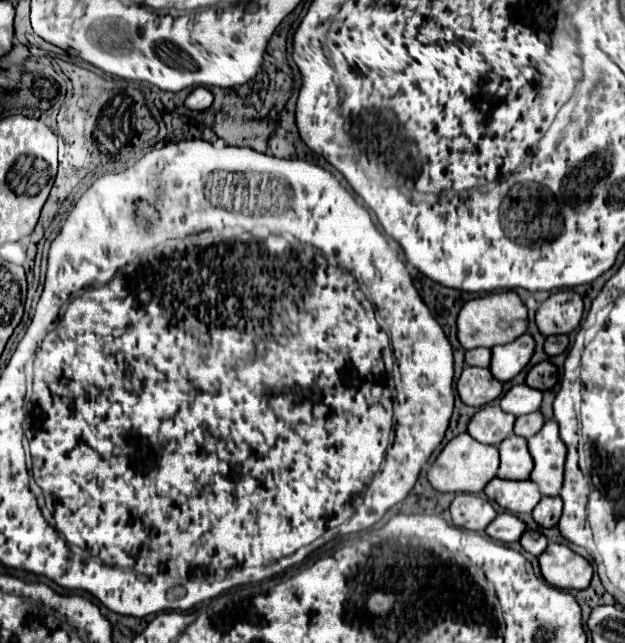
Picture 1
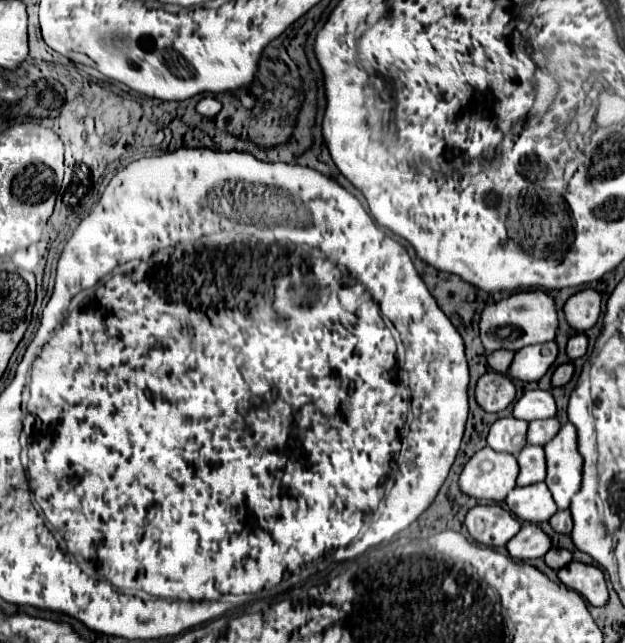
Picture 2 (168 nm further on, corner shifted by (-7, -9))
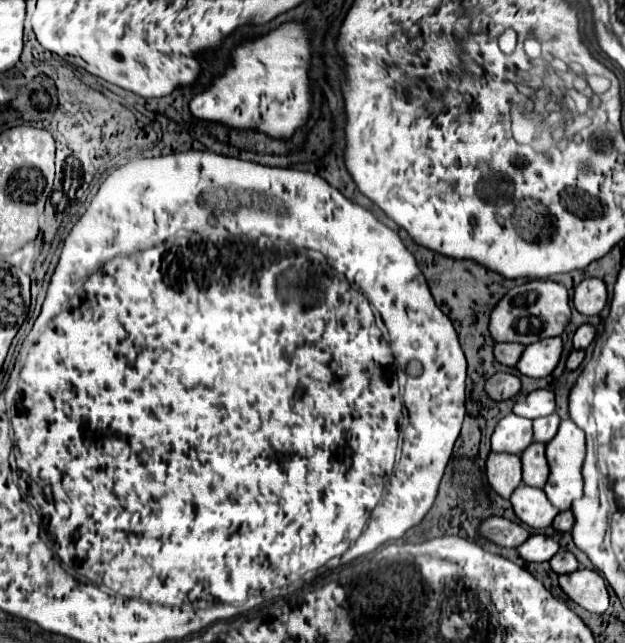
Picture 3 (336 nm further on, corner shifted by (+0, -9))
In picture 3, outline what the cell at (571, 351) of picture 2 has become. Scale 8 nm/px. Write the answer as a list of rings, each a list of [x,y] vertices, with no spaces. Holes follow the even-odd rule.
[[[582,325],[582,327],[578,327],[578,331],[574,333],[574,339],[572,339],[574,349],[586,349],[586,347],[592,343],[594,333],[596,333],[596,329],[594,329],[592,325]]]

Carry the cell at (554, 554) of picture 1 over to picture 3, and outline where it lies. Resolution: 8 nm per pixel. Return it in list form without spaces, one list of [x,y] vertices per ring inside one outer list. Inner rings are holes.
[[[576,569],[576,573],[560,575],[558,581],[560,581],[562,591],[564,591],[574,603],[578,603],[580,607],[584,607],[586,611],[600,615],[600,613],[604,613],[604,611],[608,609],[608,589],[606,589],[606,581],[604,581],[604,577],[602,577],[598,571],[594,571],[594,569]]]

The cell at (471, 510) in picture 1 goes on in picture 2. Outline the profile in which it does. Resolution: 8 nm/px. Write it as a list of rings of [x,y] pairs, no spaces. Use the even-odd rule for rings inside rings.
[[[499,505],[473,507],[467,513],[465,525],[477,543],[489,547],[505,547],[507,541],[513,539],[521,529],[521,521],[517,521],[509,511]]]

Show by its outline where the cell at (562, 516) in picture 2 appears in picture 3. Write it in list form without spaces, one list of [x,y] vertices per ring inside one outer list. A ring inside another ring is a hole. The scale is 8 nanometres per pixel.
[[[562,511],[562,513],[558,513],[558,515],[554,517],[554,521],[552,521],[552,527],[554,527],[556,531],[570,531],[572,525],[574,525],[572,511]]]

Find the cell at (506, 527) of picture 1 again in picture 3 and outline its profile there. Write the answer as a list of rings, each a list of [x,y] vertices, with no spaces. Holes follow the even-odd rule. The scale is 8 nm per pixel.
[[[532,533],[532,537],[528,541],[524,541],[524,545],[516,547],[518,555],[524,561],[548,561],[552,557],[552,553],[556,553],[560,549],[560,545],[552,539],[546,537],[542,533]]]

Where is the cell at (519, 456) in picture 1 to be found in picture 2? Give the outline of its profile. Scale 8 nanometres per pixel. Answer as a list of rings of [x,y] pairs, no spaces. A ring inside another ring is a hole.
[[[527,445],[521,453],[519,453],[519,465],[521,465],[521,473],[519,473],[519,481],[517,485],[535,485],[545,481],[545,451],[539,445]]]

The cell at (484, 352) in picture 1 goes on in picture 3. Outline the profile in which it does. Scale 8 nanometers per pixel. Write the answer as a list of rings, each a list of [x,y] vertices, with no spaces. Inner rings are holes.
[[[496,343],[494,345],[494,357],[498,363],[506,367],[514,367],[524,351],[524,345],[520,343]]]

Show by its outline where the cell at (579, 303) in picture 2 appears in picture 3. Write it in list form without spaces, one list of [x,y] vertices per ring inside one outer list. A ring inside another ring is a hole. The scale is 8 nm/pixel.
[[[584,279],[576,289],[574,289],[574,309],[586,317],[598,315],[604,305],[606,305],[606,285],[600,279]]]

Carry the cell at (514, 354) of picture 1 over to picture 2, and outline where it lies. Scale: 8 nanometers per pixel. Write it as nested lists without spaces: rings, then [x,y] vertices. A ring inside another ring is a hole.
[[[555,341],[529,345],[527,349],[521,349],[515,353],[509,375],[521,381],[539,381],[557,359],[557,353],[559,353],[559,347]]]

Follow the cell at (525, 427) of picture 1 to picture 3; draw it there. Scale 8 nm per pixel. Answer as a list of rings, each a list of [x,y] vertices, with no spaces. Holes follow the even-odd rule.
[[[556,413],[548,415],[548,417],[540,417],[534,421],[534,441],[544,441],[548,443],[556,431],[558,431],[558,425],[560,425],[560,417]]]

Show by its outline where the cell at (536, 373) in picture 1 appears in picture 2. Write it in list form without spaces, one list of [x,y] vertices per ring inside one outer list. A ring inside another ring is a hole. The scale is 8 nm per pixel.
[[[563,363],[563,365],[559,365],[559,367],[555,369],[555,373],[553,373],[553,387],[563,387],[563,385],[571,379],[573,371],[575,371],[575,365],[573,365],[573,363]]]

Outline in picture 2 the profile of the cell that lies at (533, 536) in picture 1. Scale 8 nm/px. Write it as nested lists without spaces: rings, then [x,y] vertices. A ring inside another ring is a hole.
[[[553,547],[553,549],[545,555],[545,563],[547,563],[551,569],[555,569],[555,571],[567,567],[567,563],[571,563],[571,561],[573,561],[573,555],[571,555],[567,549],[557,549],[557,547]]]

